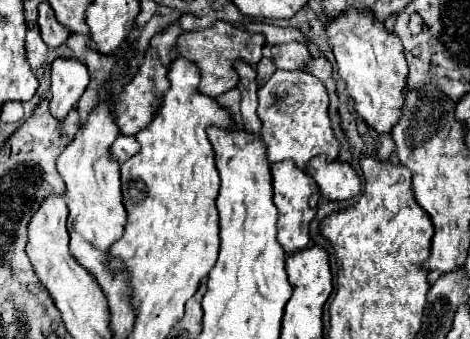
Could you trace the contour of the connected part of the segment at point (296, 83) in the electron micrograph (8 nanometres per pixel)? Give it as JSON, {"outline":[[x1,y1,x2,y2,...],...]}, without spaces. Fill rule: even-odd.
{"outline":[[277,70,265,86,259,88,259,108,257,114,263,122,261,136,267,144,269,162,293,160,299,168,307,168,313,156,327,156,327,160,337,160,341,152,341,142,335,138,331,118,329,118,329,96,323,82,309,72,287,72]]}

